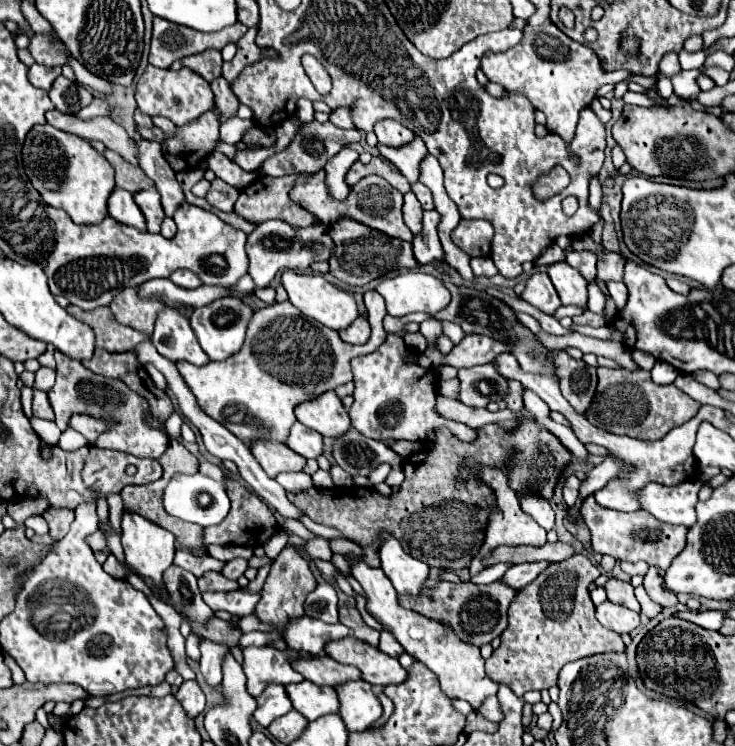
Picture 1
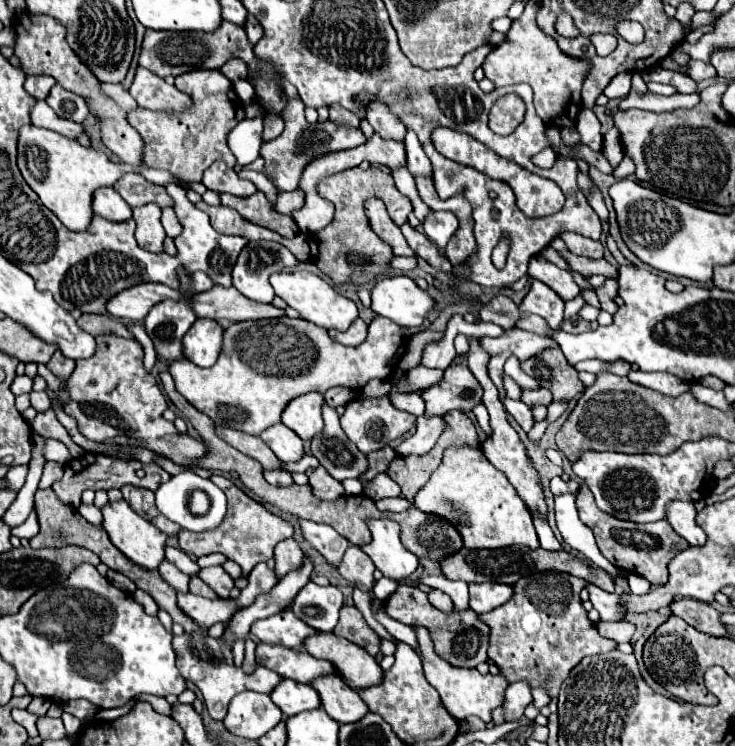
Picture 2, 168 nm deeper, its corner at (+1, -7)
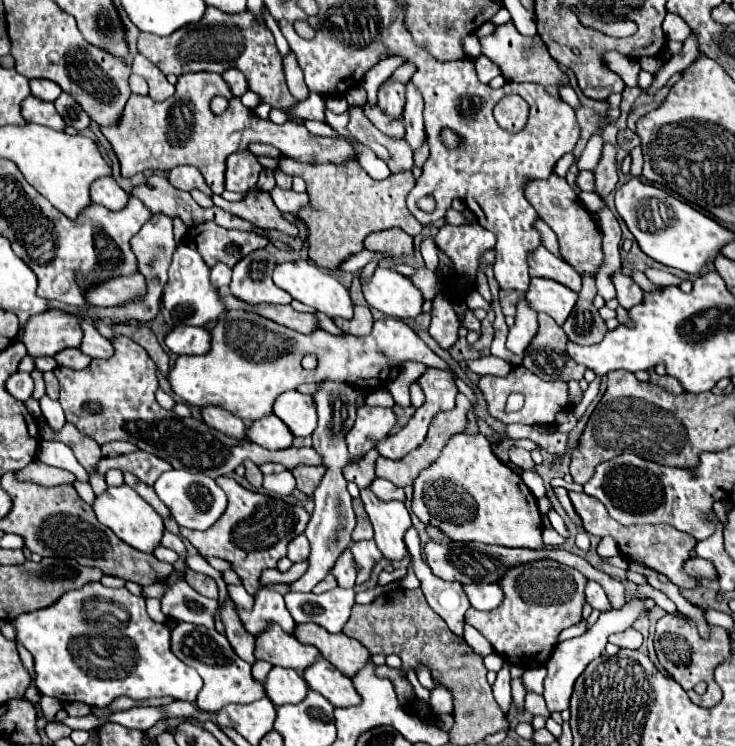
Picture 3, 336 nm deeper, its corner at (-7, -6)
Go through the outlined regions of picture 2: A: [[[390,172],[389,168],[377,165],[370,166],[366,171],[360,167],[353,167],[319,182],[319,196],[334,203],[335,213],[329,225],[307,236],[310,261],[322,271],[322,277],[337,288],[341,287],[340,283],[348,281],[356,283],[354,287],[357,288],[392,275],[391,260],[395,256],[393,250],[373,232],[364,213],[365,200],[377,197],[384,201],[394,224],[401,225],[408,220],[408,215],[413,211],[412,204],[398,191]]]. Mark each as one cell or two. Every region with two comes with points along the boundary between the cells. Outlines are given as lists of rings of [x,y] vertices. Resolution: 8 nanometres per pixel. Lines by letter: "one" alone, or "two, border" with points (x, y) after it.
A: one

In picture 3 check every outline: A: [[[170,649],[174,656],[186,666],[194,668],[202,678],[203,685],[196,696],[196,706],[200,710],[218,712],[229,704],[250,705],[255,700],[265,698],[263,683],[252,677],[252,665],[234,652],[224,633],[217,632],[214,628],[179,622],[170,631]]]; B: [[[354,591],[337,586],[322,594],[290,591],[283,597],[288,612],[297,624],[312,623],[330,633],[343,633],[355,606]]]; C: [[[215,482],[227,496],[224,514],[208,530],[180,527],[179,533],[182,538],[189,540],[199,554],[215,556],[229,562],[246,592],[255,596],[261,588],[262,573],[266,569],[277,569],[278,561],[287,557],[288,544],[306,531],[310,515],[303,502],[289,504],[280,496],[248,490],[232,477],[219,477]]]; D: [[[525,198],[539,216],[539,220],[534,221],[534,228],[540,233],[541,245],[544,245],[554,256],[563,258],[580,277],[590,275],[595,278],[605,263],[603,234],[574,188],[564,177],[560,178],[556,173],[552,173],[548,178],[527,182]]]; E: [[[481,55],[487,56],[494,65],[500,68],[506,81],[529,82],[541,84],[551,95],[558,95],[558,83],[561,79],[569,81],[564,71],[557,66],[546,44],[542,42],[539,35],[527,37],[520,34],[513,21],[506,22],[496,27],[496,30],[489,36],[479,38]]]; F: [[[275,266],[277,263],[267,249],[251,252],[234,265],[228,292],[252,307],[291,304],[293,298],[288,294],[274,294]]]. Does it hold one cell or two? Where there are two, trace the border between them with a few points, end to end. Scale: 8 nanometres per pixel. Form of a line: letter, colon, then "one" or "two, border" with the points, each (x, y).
A: one
B: one
C: one
D: two, border (539, 219), (550, 228), (556, 237), (561, 256)
E: one
F: one

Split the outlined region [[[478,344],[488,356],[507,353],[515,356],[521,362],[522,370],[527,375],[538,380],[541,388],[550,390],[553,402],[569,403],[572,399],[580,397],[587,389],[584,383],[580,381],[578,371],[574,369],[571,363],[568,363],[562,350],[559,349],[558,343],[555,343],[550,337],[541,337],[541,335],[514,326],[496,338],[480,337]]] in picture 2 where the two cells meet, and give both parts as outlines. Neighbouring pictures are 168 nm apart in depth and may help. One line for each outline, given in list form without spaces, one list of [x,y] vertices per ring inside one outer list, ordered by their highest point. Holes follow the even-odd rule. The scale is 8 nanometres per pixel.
[[[515,326],[496,338],[480,337],[478,344],[488,356],[509,353],[520,362],[527,361],[530,357],[542,353],[543,350],[559,348],[558,343],[550,337],[541,337],[541,335]]]
[[[559,348],[543,350],[521,362],[521,366],[527,375],[539,381],[541,388],[550,390],[553,402],[569,403],[587,389]]]

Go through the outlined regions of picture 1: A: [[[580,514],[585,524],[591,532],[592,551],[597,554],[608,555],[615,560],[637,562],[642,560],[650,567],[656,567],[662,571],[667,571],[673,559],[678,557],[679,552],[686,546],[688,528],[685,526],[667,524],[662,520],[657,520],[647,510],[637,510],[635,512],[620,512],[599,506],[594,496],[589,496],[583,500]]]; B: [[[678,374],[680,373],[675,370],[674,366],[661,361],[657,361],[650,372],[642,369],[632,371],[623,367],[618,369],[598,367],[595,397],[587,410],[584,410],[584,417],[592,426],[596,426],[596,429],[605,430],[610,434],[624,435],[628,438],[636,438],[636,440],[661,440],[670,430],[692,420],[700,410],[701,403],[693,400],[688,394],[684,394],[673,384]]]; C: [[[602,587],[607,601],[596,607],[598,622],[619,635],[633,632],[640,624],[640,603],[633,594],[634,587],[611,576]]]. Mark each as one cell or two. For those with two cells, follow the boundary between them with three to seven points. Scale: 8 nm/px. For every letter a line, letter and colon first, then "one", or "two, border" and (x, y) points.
A: one
B: two, border (650, 372), (650, 377), (653, 381), (659, 384), (672, 384)
C: two, border (607, 600), (625, 605), (639, 613)

